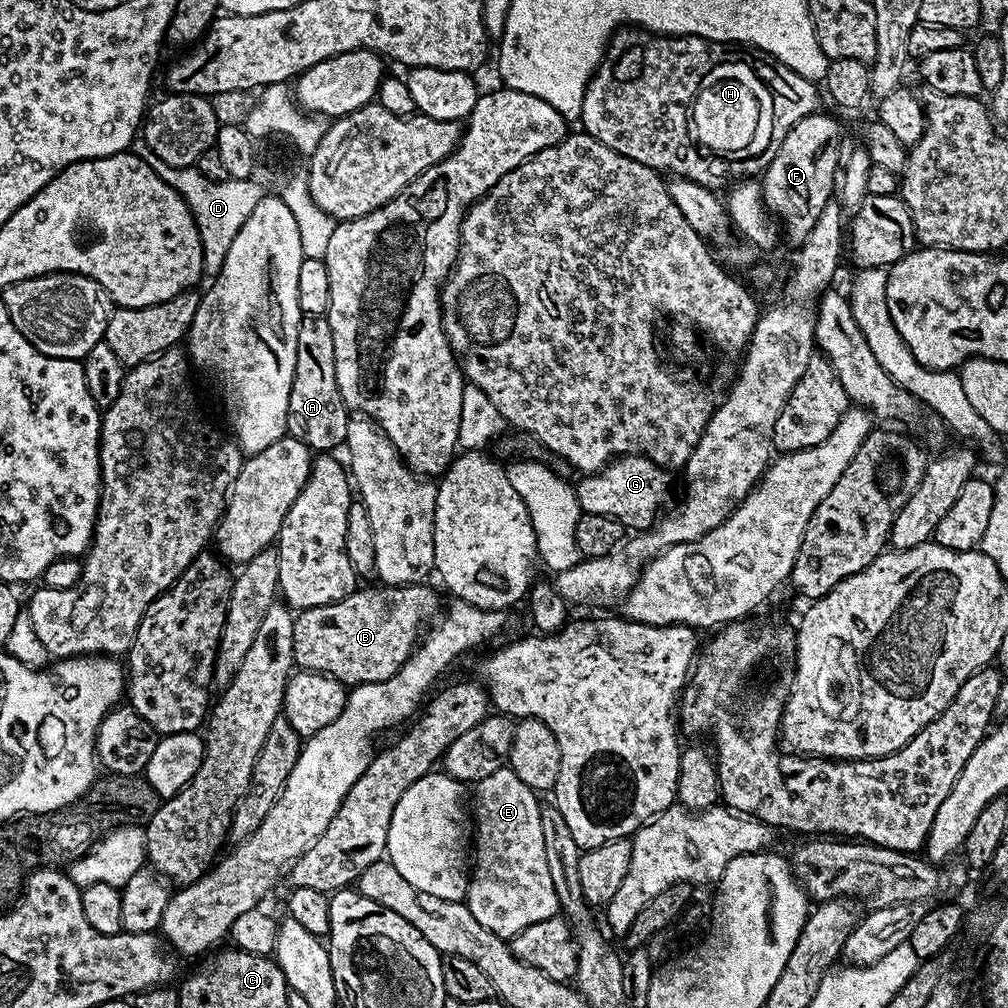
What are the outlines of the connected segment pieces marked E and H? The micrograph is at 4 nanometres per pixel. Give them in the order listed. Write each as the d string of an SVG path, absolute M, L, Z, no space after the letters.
M511 766L494 770L494 774L475 781L476 808L474 804L474 863L470 868L466 903L470 914L496 936L511 938L534 922L546 922L546 918L560 912L558 894L554 890L554 878L550 878L550 865L546 862L546 838L542 838L541 801Z
M624 26L608 41L608 46L604 49L604 57L600 59L600 65L588 80L582 98L579 123L589 136L610 146L610 150L626 158L634 158L634 162L642 162L642 166L650 166L661 174L669 172L667 175L672 178L698 182L698 186L721 190L720 188L724 187L727 189L733 182L740 182L745 178L763 173L764 169L770 166L770 162L774 162L778 154L778 146L782 146L786 134L790 134L790 130L798 122L802 122L802 118L812 115L821 107L816 88L817 85L813 81L802 78L802 74L790 70L790 66L786 66L781 60L774 60L771 56L756 50L745 50L743 47L723 40L707 40L701 36L665 36L635 26Z

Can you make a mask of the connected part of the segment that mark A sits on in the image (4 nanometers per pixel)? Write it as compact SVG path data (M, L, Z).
M301 315L298 326L298 350L294 362L294 382L290 386L290 406L288 407L287 435L298 438L316 454L328 454L345 443L348 438L348 422L350 409L344 405L342 394L338 390L336 377L336 363L334 362L334 334L330 330L327 315L306 316Z

